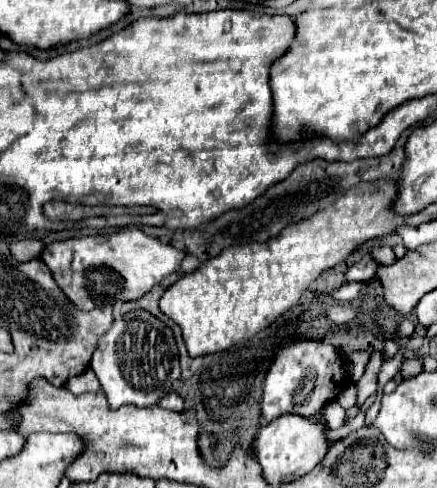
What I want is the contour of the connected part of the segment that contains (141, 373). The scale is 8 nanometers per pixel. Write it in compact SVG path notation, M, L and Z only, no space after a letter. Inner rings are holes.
M134 310L114 320L106 336L100 338L90 368L100 380L110 410L118 410L124 404L140 408L156 406L180 378L178 348L172 330L144 310Z

